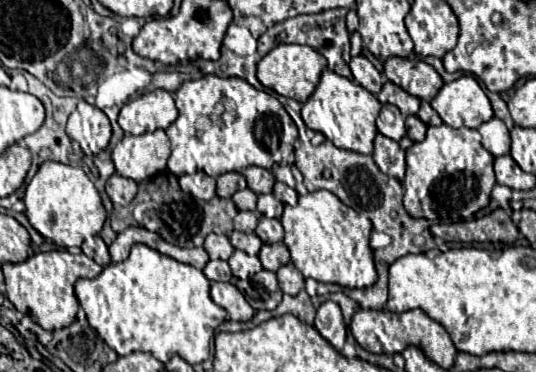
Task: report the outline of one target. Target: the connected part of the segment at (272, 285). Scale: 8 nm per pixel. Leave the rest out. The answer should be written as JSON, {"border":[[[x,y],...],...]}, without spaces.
{"border":[[[263,269],[263,271],[255,273],[249,281],[241,281],[237,285],[243,291],[247,303],[255,311],[259,311],[259,309],[273,311],[281,303],[283,291],[277,285],[277,275],[271,273],[271,271],[265,271]]]}

